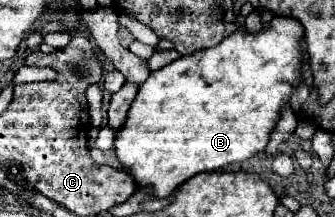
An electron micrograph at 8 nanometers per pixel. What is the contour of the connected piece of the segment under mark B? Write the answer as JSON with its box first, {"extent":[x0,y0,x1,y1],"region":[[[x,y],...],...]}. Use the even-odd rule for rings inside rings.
{"extent":[115,18,303,198],"region":[[[273,18],[271,24],[267,28],[263,28],[259,34],[247,34],[247,32],[233,32],[229,38],[225,38],[221,44],[213,46],[213,48],[205,48],[205,50],[199,50],[191,56],[181,56],[179,60],[171,62],[169,66],[157,70],[157,72],[151,72],[149,78],[143,82],[143,86],[139,86],[139,92],[129,108],[129,114],[127,114],[127,120],[123,122],[123,126],[119,128],[117,136],[115,136],[115,152],[117,152],[117,160],[121,162],[123,170],[127,174],[133,176],[137,188],[151,188],[151,194],[155,198],[167,198],[173,194],[175,188],[179,188],[183,182],[187,182],[189,178],[193,178],[195,174],[199,172],[213,172],[213,170],[219,170],[223,166],[229,166],[229,164],[239,164],[243,160],[249,160],[253,158],[257,152],[261,152],[267,142],[269,142],[269,136],[277,124],[277,120],[281,118],[281,106],[289,100],[291,92],[293,92],[293,86],[299,84],[299,76],[301,76],[301,70],[299,70],[299,64],[301,64],[301,36],[303,36],[303,26],[299,24],[299,20],[295,18]]]}

